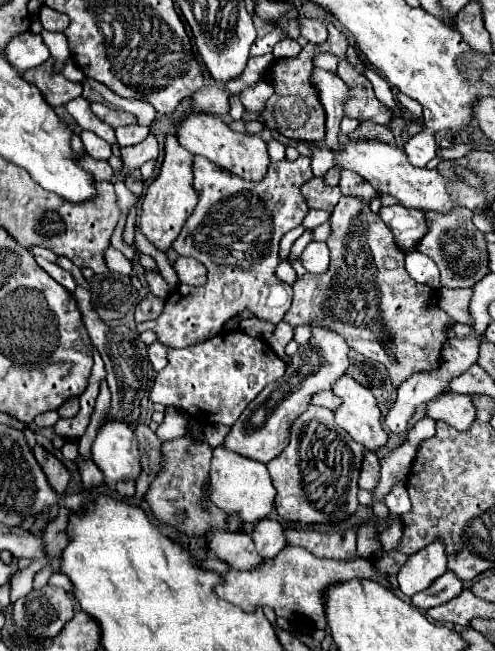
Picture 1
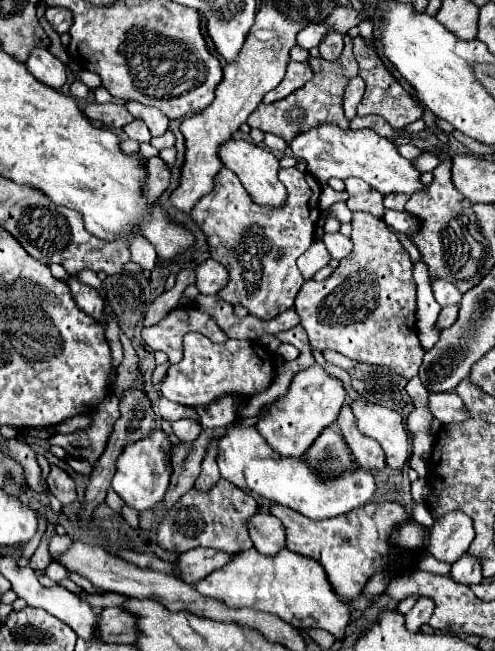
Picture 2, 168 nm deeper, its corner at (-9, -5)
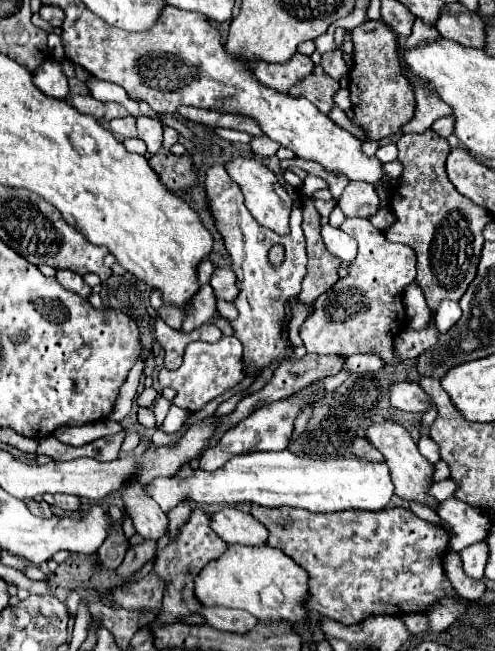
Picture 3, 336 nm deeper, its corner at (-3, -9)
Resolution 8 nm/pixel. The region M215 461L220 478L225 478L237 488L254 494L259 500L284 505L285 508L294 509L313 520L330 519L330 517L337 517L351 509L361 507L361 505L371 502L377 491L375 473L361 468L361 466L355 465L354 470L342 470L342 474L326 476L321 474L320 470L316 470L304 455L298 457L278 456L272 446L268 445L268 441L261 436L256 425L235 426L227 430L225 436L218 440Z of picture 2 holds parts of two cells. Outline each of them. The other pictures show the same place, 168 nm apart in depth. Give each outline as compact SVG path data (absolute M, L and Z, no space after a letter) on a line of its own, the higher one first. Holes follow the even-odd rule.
M256 425L235 426L218 440L216 464L220 478L246 491L243 468L251 460L277 456Z
M268 456L251 460L243 468L246 491L257 499L284 505L313 520L330 519L371 502L377 491L375 473L355 465L354 470L326 476L308 462L306 456Z

